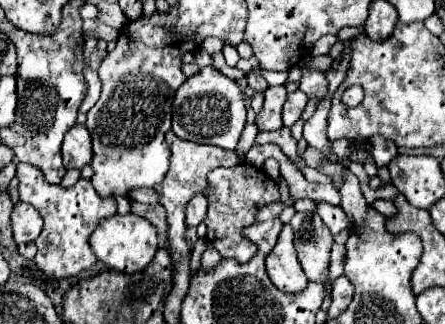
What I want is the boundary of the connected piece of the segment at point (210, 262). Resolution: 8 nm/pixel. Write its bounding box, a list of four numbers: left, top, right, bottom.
[201,247,221,269]

